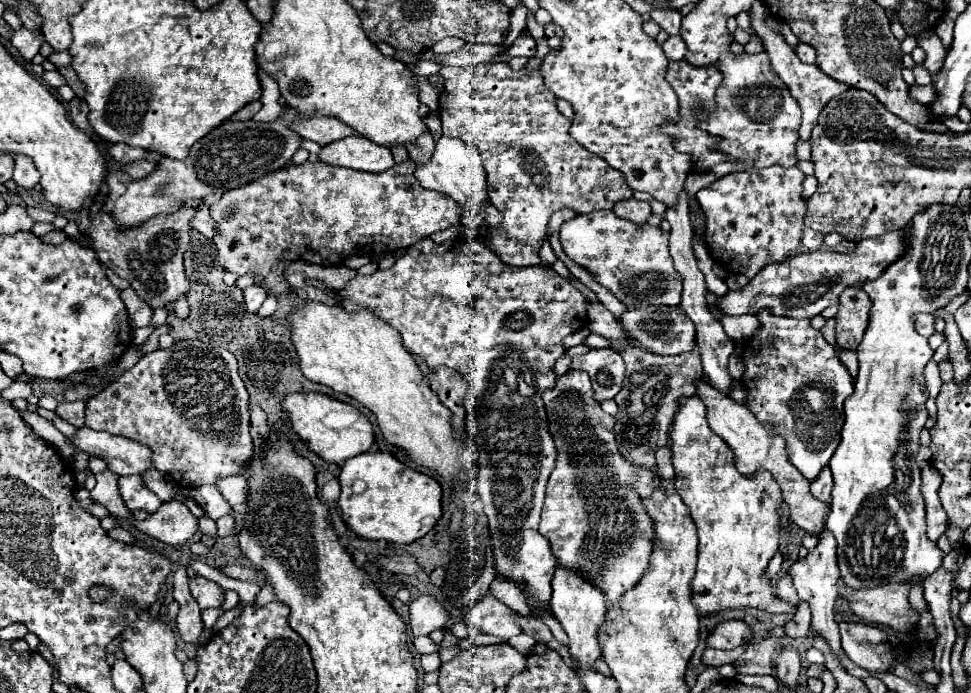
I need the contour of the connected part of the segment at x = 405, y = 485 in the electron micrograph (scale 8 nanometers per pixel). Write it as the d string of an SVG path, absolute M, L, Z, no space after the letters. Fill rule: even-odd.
M388 451L362 453L362 455L356 455L356 457L348 459L342 465L338 481L340 481L340 499L338 499L338 505L342 509L342 517L364 539L376 539L376 541L384 539L384 541L400 543L400 545L402 543L412 543L412 541L424 537L436 525L436 521L442 515L442 505L440 505L440 501L442 501L442 489L440 489L440 483L434 477L430 477L426 473L420 473L420 471L412 469L410 465L402 463L400 459L396 459ZM358 481L364 483L362 491L354 491L354 485Z

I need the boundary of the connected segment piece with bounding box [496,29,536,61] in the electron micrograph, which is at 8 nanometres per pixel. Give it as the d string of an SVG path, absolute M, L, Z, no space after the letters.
M524 29L524 31L526 31L526 33L520 33L518 39L510 45L510 49L506 49L506 53L498 55L496 61L508 61L508 59L512 59L512 57L516 57L516 55L534 57L534 53L536 53L536 41L532 39L532 35L530 35L528 29Z

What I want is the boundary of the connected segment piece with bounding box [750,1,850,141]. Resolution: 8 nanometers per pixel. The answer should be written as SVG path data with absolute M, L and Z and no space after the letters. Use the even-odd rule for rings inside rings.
M760 1L754 3L750 11L752 11L752 27L756 27L758 37L762 37L764 49L766 49L770 61L772 61L774 71L776 71L778 77L788 85L792 97L798 101L798 105L800 105L800 109L802 109L802 125L800 125L800 131L798 131L800 141L810 141L810 131L816 127L818 115L820 115L820 111L824 109L824 105L826 105L832 97L840 95L842 91L848 91L850 85L828 77L826 73L820 71L818 65L804 65L804 63L798 59L798 55L790 49L790 45L784 41L784 37L778 35L778 33L774 33L770 27L764 25L764 17L768 15L768 9L764 7L764 3L760 3Z

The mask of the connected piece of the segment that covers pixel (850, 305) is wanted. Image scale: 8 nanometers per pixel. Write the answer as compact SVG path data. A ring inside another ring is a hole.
M848 287L840 295L840 311L836 315L836 339L842 349L856 349L868 327L868 311L872 301L860 287Z

